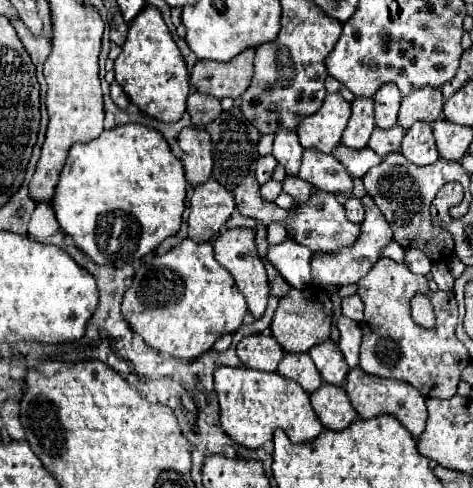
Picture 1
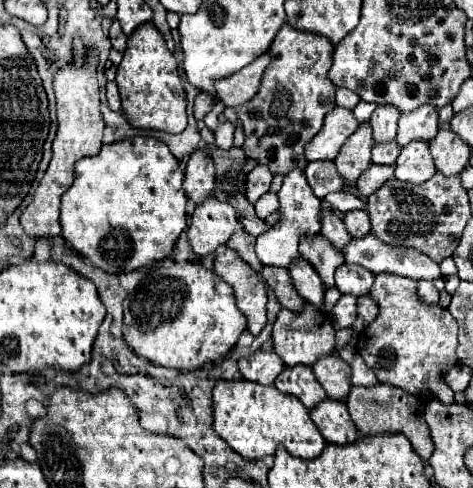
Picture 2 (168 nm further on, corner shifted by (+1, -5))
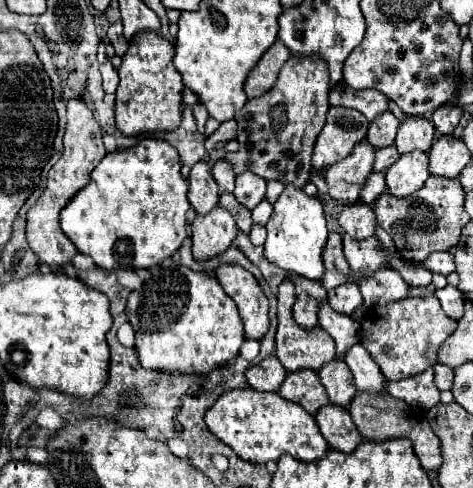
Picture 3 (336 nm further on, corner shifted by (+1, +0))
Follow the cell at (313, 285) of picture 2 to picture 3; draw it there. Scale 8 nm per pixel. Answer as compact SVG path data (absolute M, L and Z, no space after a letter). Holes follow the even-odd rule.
M323 304L319 310L319 322L321 328L327 330L331 334L331 338L335 340L335 350L339 360L343 360L343 356L347 354L347 350L357 344L357 332L359 332L359 324L355 326L355 322L349 316L343 316L339 312L335 312L329 304Z

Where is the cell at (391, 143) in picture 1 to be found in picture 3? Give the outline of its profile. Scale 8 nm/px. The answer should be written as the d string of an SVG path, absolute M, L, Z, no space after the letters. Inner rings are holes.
M385 146L375 152L375 172L387 172L399 160L399 152L395 146Z

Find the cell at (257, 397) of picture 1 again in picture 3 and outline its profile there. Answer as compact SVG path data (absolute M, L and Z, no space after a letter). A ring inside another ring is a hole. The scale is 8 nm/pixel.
M249 386L229 390L219 396L219 400L207 410L205 424L215 438L233 448L241 460L253 464L265 464L269 460L277 462L283 454L289 454L301 462L315 462L329 450L315 418L299 404L283 400L277 392L259 392Z

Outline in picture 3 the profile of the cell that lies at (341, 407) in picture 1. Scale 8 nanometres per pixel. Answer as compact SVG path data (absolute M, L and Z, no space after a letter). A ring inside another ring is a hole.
M327 404L315 414L315 420L323 438L333 450L351 454L361 444L361 434L345 408Z

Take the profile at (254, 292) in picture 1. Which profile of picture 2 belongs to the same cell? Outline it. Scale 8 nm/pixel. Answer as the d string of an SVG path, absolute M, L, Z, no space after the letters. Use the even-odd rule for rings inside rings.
M225 249L215 257L215 273L233 287L237 307L247 317L247 329L253 335L259 335L267 323L267 285L251 269L249 263L239 259L239 253L235 249Z

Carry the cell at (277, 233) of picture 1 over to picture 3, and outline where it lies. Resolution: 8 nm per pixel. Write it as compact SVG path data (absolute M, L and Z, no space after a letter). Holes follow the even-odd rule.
M285 188L279 200L273 206L273 214L267 222L267 242L265 242L265 256L275 266L317 280L323 274L323 248L327 244L327 228L325 228L325 214L319 198L307 196L303 190Z

